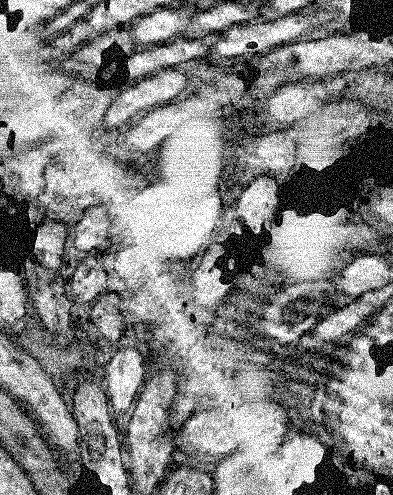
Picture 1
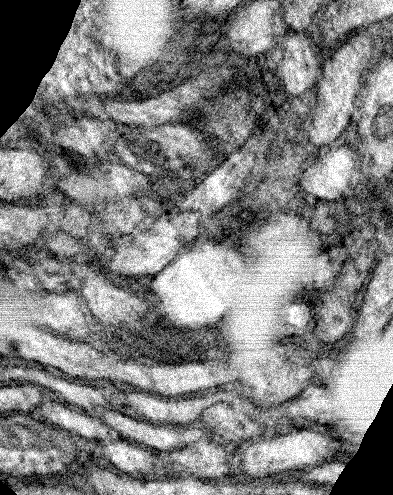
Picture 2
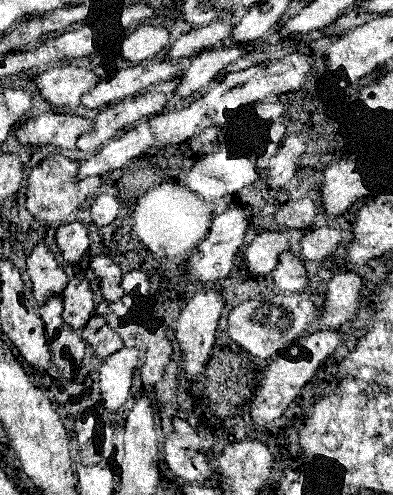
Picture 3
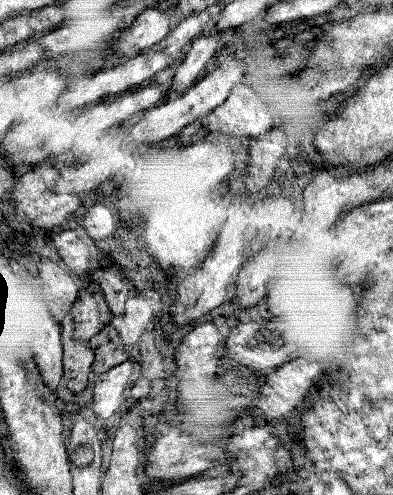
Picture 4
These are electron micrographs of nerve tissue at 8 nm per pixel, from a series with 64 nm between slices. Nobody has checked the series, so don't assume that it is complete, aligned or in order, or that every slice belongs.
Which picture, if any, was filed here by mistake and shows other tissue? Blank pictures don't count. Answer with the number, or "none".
none

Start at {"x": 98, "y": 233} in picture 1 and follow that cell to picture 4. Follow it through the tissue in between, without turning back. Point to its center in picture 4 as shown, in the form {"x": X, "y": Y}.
{"x": 73, "y": 251}

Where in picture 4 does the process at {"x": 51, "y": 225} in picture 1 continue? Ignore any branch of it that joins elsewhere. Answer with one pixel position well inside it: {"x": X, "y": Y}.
{"x": 60, "y": 291}

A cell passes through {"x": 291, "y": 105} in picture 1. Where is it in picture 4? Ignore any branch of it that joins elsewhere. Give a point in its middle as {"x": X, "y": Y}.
{"x": 244, "y": 113}

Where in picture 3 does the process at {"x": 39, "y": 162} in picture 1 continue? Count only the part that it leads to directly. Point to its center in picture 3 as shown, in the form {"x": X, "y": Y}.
{"x": 1, "y": 176}

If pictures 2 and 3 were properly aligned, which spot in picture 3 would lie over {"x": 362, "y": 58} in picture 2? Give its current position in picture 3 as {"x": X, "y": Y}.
{"x": 132, "y": 488}

